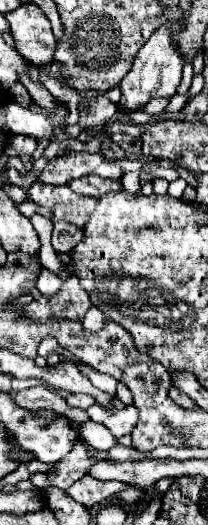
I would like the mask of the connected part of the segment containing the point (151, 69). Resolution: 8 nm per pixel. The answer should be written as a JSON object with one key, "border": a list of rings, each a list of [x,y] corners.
{"border":[[[169,20],[167,24],[163,24],[161,28],[157,28],[153,32],[153,36],[147,40],[147,44],[137,52],[131,70],[127,72],[125,80],[121,80],[121,102],[119,106],[129,112],[129,110],[137,110],[139,106],[147,104],[151,98],[155,96],[165,96],[171,98],[181,82],[181,70],[183,70],[183,56],[179,52],[179,44],[175,40],[175,36],[183,30],[181,20]]]}

